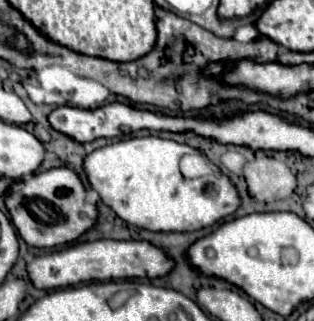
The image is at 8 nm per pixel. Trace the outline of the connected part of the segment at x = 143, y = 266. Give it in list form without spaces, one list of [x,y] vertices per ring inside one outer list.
[[[84,241],[60,251],[52,251],[46,255],[34,257],[28,265],[28,277],[36,289],[56,289],[70,287],[88,281],[112,281],[112,279],[154,279],[166,275],[174,267],[174,261],[164,255],[162,249],[146,243],[146,241]]]

